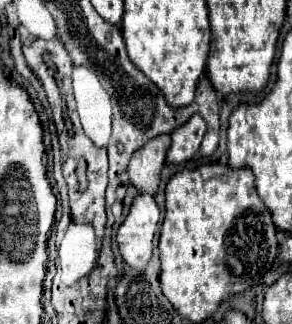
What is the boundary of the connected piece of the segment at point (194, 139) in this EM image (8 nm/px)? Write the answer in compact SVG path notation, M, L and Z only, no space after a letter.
M192 115L182 127L172 131L172 145L168 149L166 161L170 163L186 163L198 151L200 141L204 137L206 123L200 115Z

